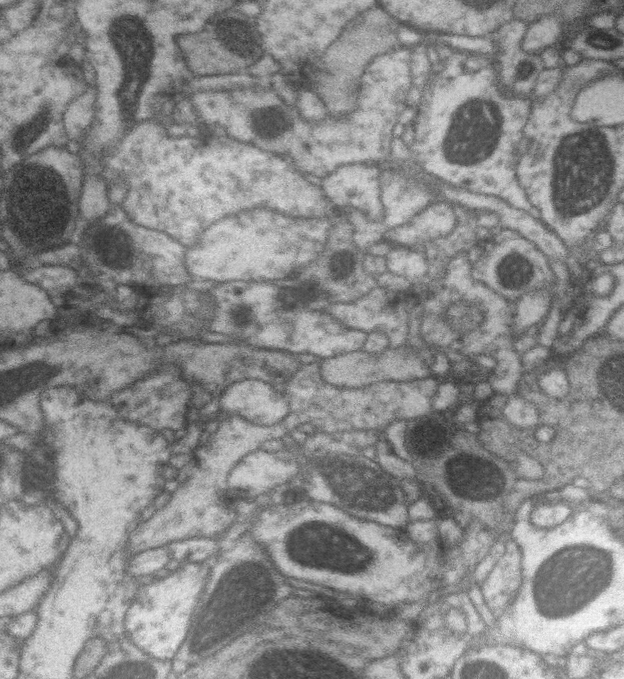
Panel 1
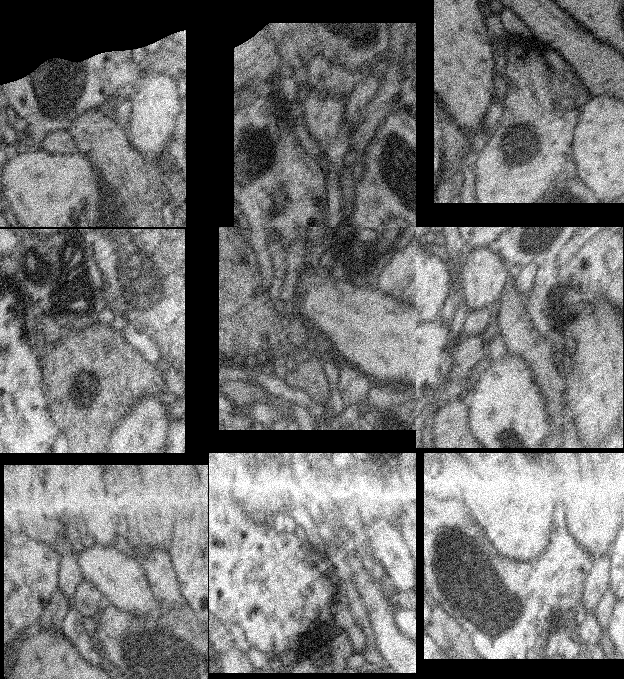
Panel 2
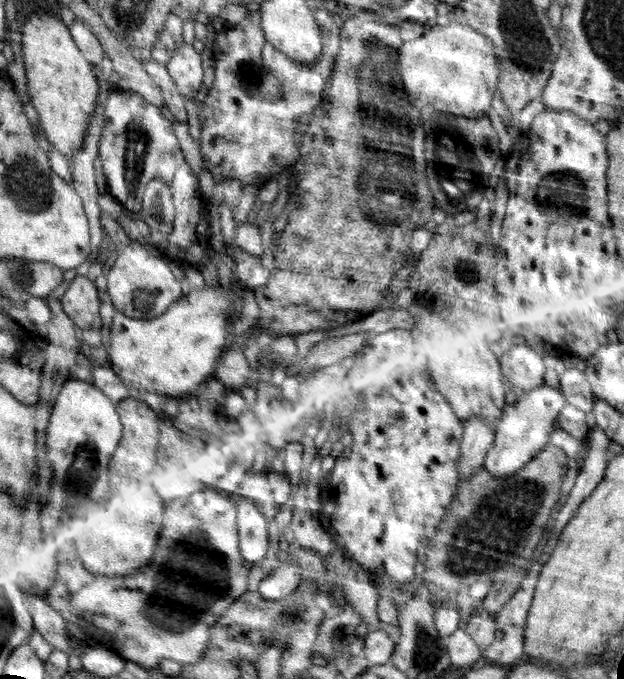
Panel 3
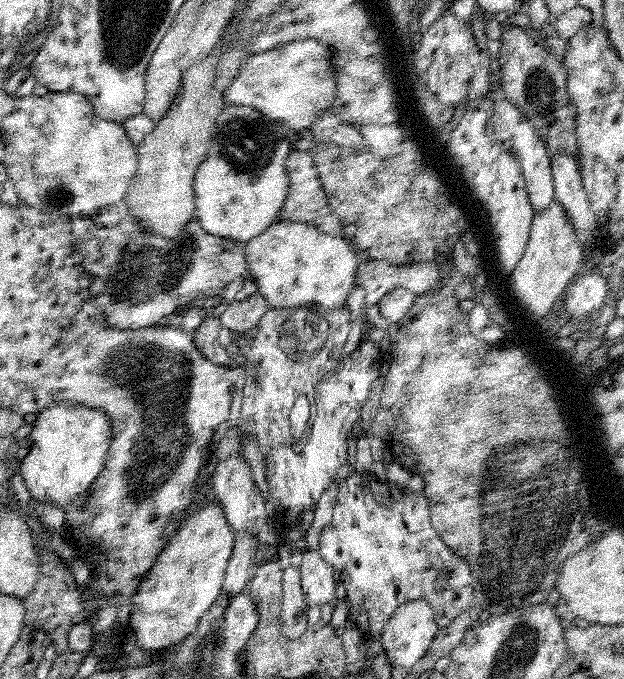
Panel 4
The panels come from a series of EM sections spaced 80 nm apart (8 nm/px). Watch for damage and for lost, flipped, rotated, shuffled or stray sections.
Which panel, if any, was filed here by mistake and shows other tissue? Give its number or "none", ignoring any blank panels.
1

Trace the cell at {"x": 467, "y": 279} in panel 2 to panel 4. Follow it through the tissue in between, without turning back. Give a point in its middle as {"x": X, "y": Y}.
{"x": 244, "y": 314}

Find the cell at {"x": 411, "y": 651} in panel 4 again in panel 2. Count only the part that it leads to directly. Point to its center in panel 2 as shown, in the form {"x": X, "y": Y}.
{"x": 155, "y": 105}

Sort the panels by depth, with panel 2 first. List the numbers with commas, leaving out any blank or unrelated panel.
2, 3, 4

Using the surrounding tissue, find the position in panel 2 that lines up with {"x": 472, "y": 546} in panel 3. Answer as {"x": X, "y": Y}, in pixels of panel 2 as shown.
{"x": 202, "y": 678}

